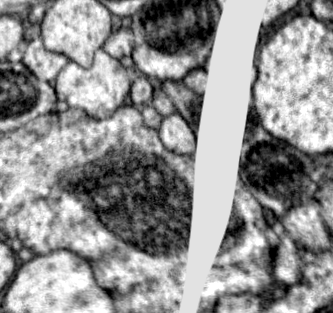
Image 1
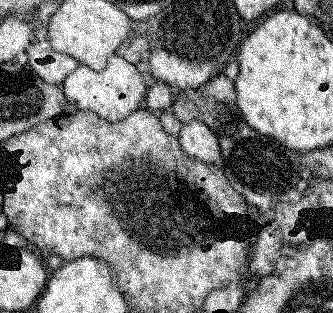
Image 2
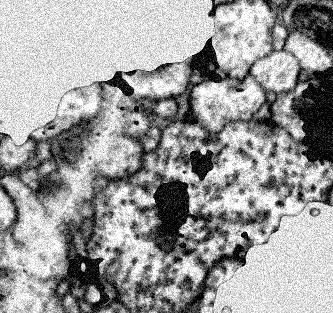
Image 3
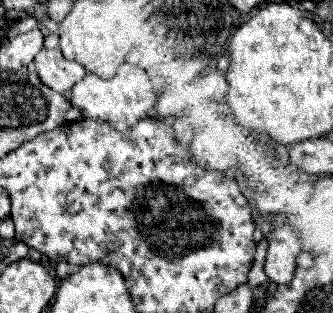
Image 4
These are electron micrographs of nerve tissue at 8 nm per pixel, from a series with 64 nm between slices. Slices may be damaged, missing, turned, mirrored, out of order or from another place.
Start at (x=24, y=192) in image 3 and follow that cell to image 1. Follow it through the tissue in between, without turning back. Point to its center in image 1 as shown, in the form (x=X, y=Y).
(x=306, y=227)

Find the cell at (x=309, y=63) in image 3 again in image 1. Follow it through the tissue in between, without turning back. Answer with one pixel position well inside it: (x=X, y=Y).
(x=0, y=35)

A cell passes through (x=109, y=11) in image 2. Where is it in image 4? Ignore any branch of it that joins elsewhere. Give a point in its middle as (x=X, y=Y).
(x=100, y=37)

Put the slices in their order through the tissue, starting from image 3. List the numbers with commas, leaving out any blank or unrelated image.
3, 4, 2, 1

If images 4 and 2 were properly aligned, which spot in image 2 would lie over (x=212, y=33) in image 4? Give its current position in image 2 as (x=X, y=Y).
(x=221, y=41)

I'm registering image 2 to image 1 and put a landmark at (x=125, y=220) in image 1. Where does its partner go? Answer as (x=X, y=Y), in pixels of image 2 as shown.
(x=142, y=225)

